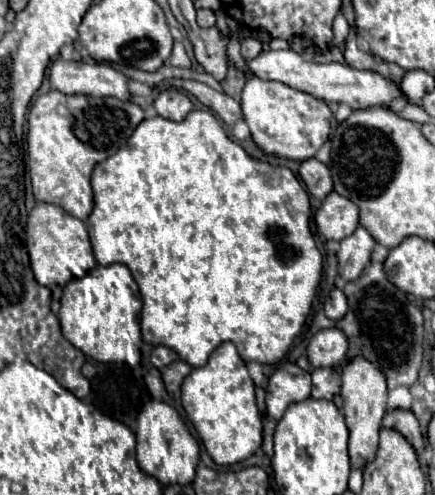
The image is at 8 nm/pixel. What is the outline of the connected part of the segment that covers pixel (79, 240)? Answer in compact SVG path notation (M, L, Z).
M38 202L28 216L26 248L32 272L42 286L66 286L70 280L82 278L92 268L96 268L96 258L92 256L86 224L60 206L48 202Z

